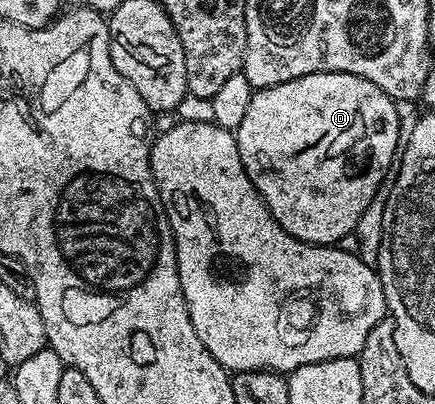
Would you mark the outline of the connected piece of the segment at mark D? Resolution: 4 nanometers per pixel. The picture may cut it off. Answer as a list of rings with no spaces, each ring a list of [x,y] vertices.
[[[312,73],[255,90],[236,132],[240,161],[274,220],[292,237],[305,243],[338,245],[355,230],[396,153],[394,102],[372,81],[348,73]]]

